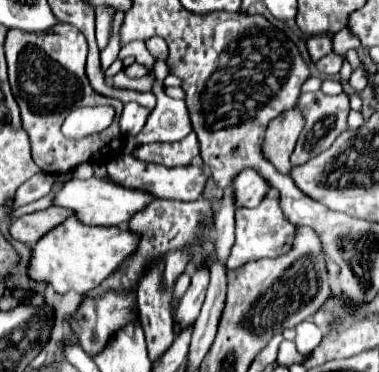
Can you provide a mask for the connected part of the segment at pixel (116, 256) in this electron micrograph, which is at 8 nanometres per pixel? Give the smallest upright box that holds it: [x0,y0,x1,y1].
[29,217,141,293]

